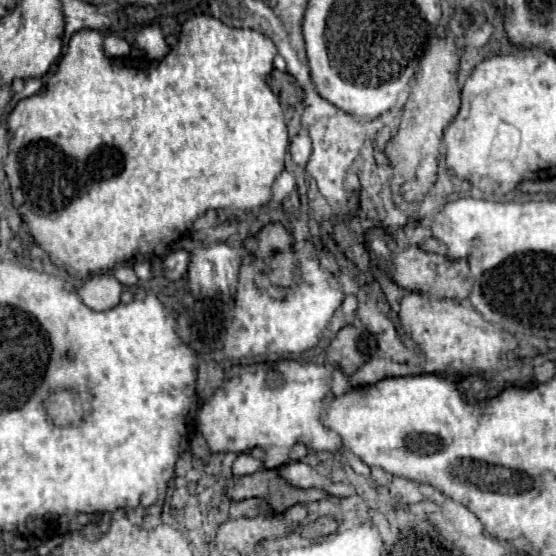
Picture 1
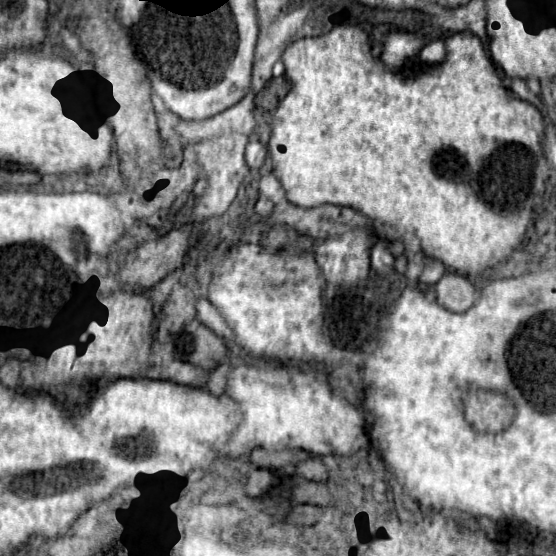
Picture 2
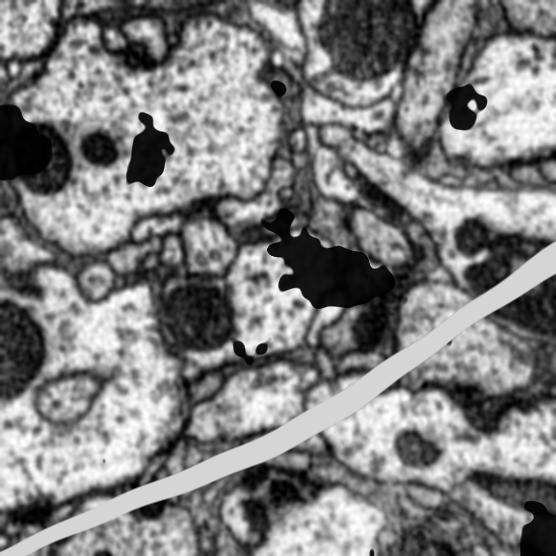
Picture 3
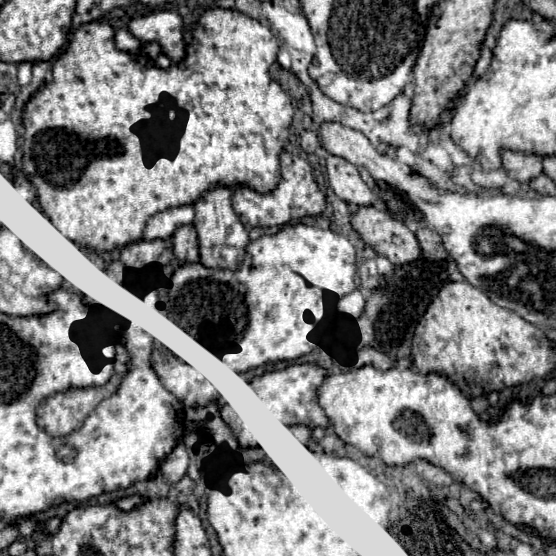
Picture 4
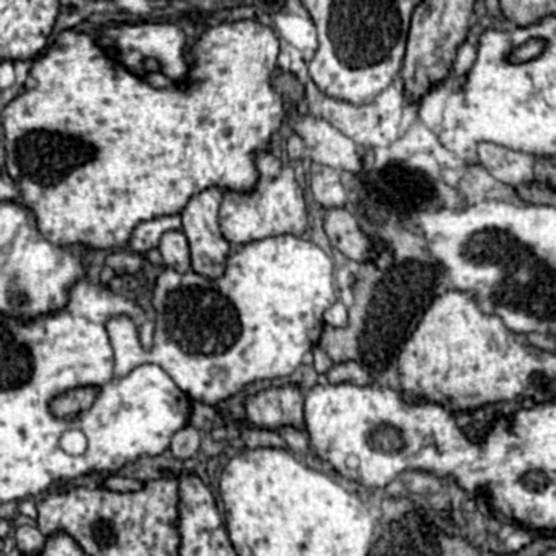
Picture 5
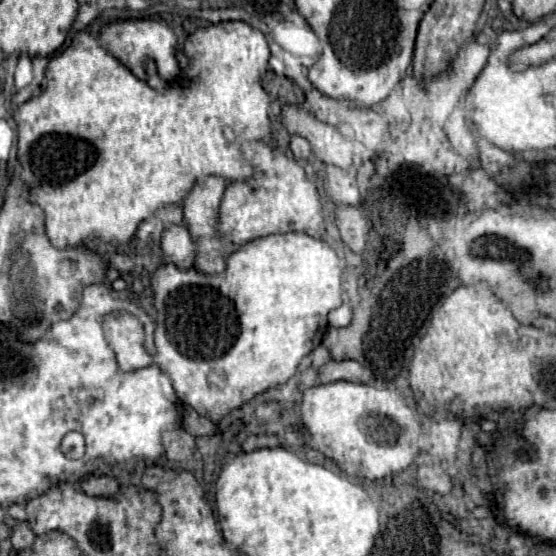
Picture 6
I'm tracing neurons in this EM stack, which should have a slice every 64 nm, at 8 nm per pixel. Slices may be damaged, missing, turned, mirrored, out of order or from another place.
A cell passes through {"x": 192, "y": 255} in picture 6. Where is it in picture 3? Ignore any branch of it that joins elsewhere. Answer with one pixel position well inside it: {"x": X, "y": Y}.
{"x": 173, "y": 255}

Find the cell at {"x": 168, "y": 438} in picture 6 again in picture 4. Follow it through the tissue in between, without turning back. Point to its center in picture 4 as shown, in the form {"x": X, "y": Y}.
{"x": 174, "y": 467}

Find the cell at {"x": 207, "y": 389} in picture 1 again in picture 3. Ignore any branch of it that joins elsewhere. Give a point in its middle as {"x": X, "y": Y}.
{"x": 205, "y": 389}

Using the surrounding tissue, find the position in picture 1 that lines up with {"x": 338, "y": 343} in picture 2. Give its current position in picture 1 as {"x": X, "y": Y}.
{"x": 217, "y": 347}

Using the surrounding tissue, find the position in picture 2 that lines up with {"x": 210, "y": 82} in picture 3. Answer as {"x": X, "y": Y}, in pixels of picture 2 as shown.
{"x": 341, "y": 92}

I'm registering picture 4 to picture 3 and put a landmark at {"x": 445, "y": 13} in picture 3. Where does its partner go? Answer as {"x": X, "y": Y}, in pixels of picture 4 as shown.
{"x": 458, "y": 9}

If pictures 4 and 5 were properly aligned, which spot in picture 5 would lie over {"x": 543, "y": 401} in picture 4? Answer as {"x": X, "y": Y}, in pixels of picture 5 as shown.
{"x": 527, "y": 409}

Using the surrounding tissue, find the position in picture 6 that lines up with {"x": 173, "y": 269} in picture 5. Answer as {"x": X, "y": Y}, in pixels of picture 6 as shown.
{"x": 175, "y": 268}

